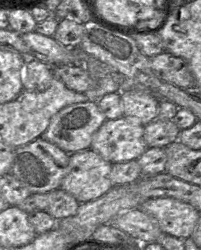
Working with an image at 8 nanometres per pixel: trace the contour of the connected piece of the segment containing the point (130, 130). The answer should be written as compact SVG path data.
M124 115L115 120L107 119L93 135L90 149L112 164L138 160L148 148L144 139L144 128L145 125L137 119Z

